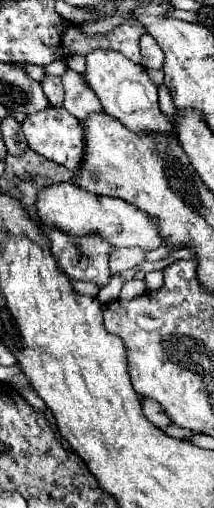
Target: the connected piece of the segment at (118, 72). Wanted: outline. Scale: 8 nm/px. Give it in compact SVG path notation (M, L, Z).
M96 49L86 55L86 81L98 95L104 111L120 119L132 131L160 131L172 133L172 125L160 113L158 107L158 89L148 79L142 65L132 63L128 57L110 49Z

